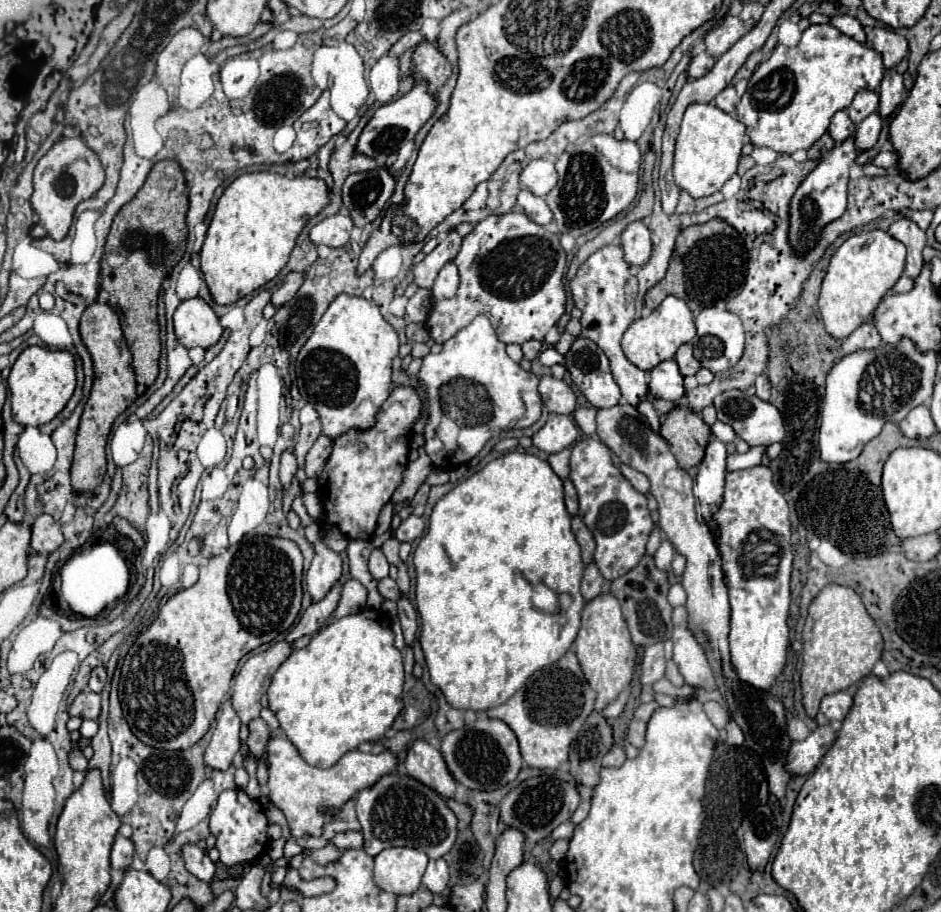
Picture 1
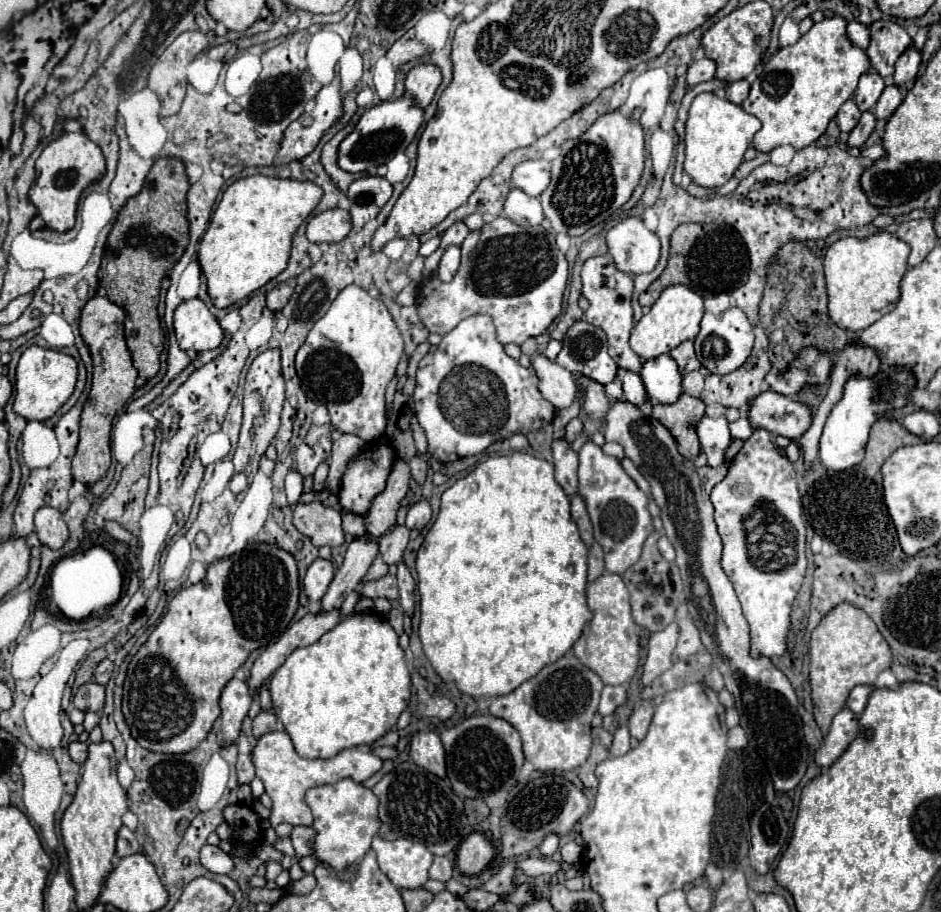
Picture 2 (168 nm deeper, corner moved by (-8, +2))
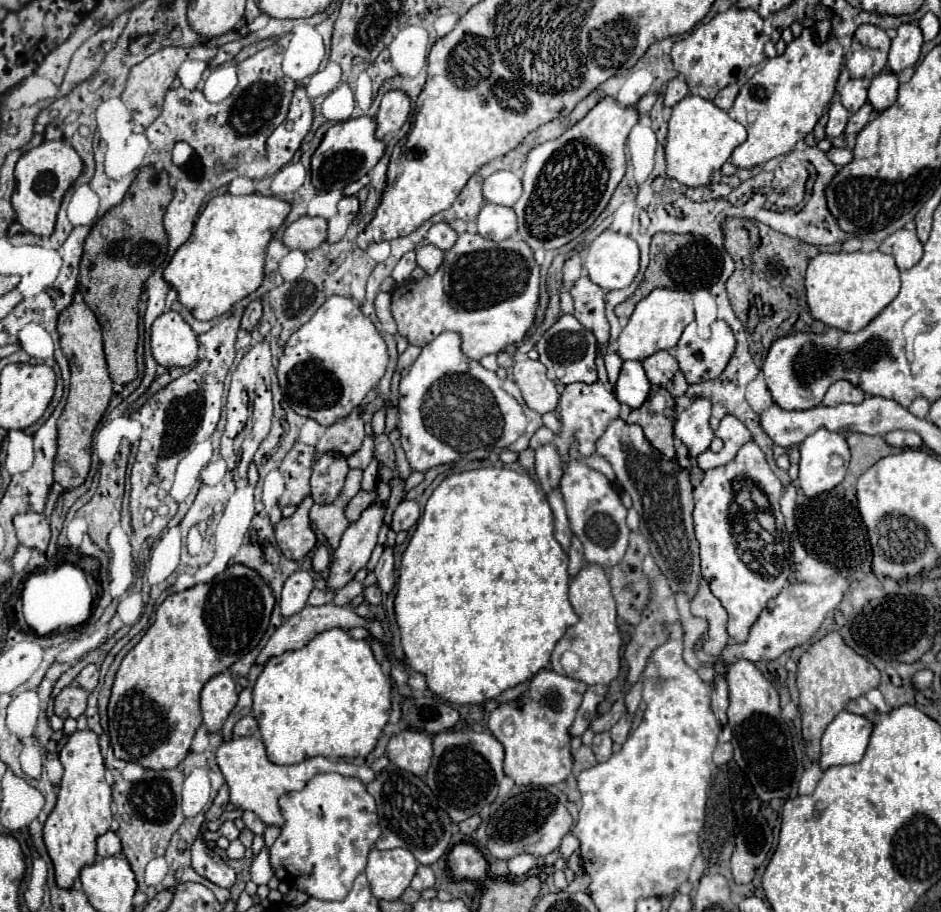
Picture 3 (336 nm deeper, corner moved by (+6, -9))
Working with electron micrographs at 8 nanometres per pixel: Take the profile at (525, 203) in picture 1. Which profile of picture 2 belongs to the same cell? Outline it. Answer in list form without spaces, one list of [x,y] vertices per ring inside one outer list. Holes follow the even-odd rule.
[[[518,188],[510,190],[510,194],[506,196],[506,202],[504,202],[502,210],[504,210],[506,218],[510,218],[514,224],[524,226],[524,228],[538,226],[544,220],[544,212],[542,212],[540,200],[524,194]]]

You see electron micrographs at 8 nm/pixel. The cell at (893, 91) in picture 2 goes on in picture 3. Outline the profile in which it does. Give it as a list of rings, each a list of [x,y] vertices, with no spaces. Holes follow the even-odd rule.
[[[886,71],[872,79],[872,85],[868,89],[868,101],[874,111],[878,113],[886,111],[888,107],[894,105],[896,97],[898,97],[898,77],[894,73]]]

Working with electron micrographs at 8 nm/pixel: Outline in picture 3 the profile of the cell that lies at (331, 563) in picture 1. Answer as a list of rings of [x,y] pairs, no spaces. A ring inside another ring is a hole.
[[[296,571],[294,575],[290,575],[284,583],[282,597],[280,597],[282,617],[292,617],[300,613],[306,607],[312,589],[314,589],[314,581],[308,571]]]

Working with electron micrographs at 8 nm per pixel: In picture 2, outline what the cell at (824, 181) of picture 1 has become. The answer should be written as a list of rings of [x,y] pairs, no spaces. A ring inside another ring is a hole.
[[[862,112],[860,122],[856,124],[856,128],[848,136],[848,146],[858,146],[860,148],[866,142],[866,138],[870,136],[870,132],[874,130],[874,126],[876,126],[874,114],[872,112]]]

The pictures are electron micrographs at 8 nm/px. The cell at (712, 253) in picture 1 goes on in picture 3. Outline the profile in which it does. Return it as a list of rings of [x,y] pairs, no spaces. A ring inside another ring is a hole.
[[[656,233],[652,237],[652,245],[650,245],[650,265],[646,269],[644,281],[640,283],[640,287],[636,289],[636,293],[632,293],[632,297],[628,297],[628,301],[620,303],[616,307],[616,315],[618,317],[630,317],[636,303],[642,301],[644,297],[648,297],[648,293],[656,287],[666,287],[666,289],[680,289],[680,291],[696,291],[696,289],[710,289],[716,279],[722,273],[722,257],[718,253],[718,249],[708,241],[702,239],[698,241],[698,235],[676,235],[676,233]]]

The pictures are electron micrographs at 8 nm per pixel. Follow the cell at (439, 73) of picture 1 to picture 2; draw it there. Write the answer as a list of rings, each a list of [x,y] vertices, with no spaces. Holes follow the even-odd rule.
[[[418,64],[408,72],[404,86],[406,86],[406,92],[414,98],[414,104],[418,108],[426,108],[432,102],[440,82],[442,82],[442,74],[436,66]]]

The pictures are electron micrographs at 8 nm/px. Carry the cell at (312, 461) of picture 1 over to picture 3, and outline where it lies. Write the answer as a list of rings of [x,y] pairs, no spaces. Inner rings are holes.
[[[304,497],[292,517],[282,517],[276,525],[276,541],[288,559],[300,561],[316,547],[316,533],[310,525],[308,511],[314,505],[312,497]]]

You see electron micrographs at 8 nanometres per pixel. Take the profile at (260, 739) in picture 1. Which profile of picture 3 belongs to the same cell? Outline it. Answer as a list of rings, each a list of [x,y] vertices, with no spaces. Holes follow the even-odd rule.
[[[252,715],[242,717],[242,719],[234,725],[234,737],[250,737],[250,735],[254,735],[254,733],[258,733],[258,723],[256,723],[256,719],[254,719]]]

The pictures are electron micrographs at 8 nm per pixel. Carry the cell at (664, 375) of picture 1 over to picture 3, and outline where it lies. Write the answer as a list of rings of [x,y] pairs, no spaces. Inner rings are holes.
[[[624,361],[614,389],[616,399],[620,403],[630,405],[632,409],[638,409],[646,403],[650,391],[652,391],[652,385],[648,381],[644,365],[640,361]]]

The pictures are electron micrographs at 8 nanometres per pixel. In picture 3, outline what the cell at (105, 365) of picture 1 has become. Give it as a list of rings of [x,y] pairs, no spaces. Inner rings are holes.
[[[72,303],[68,305],[68,309],[64,309],[64,313],[60,313],[58,335],[60,335],[62,351],[70,361],[72,383],[70,383],[68,403],[64,407],[64,413],[58,419],[58,455],[54,463],[54,481],[60,483],[64,489],[74,489],[74,487],[80,487],[88,477],[90,461],[92,461],[92,449],[90,449],[92,435],[114,391],[112,391],[112,379],[106,365],[100,323],[86,303]]]

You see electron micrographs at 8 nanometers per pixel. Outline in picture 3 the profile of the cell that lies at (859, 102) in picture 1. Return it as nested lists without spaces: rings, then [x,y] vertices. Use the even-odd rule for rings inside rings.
[[[850,79],[840,91],[840,103],[850,113],[856,113],[866,103],[868,87],[870,87],[870,79]]]

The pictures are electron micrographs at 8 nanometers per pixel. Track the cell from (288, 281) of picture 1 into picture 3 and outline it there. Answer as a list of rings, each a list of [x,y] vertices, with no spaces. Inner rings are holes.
[[[256,299],[252,301],[246,311],[244,311],[244,317],[242,317],[242,329],[254,329],[258,323],[260,323],[260,317],[262,317],[262,299]]]

